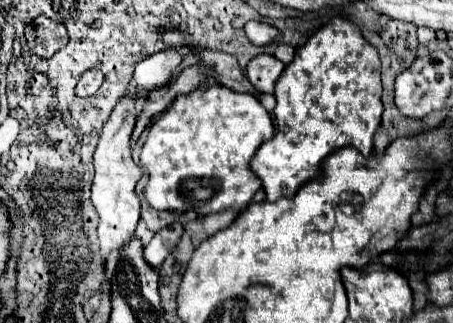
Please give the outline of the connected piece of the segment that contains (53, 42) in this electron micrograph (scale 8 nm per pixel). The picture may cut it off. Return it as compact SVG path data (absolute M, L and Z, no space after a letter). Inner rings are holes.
M42 20L26 26L26 40L38 58L50 58L54 52L66 46L68 34L64 24Z

